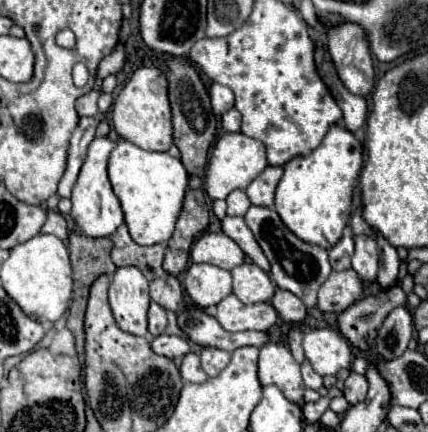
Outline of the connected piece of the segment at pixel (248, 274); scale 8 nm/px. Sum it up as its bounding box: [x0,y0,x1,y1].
[232,262,276,304]

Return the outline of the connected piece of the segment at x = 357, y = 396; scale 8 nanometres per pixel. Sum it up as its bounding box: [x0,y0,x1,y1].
[344,372,368,406]

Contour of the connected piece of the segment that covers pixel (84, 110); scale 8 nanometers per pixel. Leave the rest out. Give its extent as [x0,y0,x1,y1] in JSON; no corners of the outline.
[76,90,100,116]

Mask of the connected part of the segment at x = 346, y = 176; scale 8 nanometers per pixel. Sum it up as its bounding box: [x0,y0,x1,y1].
[274,126,362,250]

